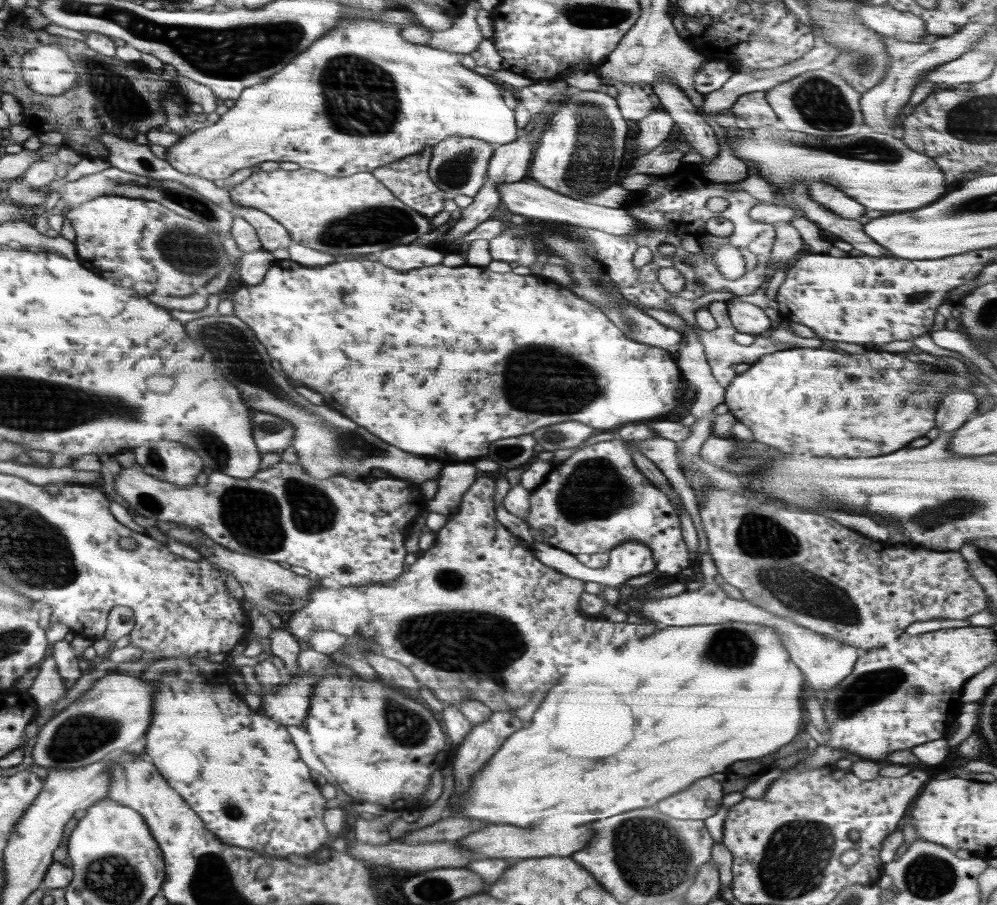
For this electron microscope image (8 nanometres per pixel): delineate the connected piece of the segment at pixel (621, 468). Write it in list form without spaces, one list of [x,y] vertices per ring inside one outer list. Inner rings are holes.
[[[619,439],[598,442],[572,454],[552,470],[552,476],[531,493],[529,501],[525,522],[535,540],[574,556],[609,551],[623,542],[636,541],[652,549],[655,569],[662,576],[674,578],[693,565],[676,507],[640,473]],[[546,526],[554,528],[552,536],[541,535]]]

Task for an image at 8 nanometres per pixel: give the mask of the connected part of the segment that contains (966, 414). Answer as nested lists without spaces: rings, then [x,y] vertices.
[[[949,390],[936,412],[936,428],[941,433],[954,432],[974,416],[976,408],[978,400],[970,390]]]

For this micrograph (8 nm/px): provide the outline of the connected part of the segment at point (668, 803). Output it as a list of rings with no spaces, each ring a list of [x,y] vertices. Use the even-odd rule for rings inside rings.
[[[714,778],[696,780],[688,790],[660,800],[658,810],[680,820],[706,820],[722,806],[722,783]]]

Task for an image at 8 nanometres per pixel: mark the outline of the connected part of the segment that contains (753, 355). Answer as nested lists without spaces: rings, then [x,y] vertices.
[[[713,301],[708,306],[710,313],[714,317],[717,328],[714,332],[704,332],[701,328],[698,329],[698,336],[700,342],[704,345],[705,355],[710,364],[712,374],[714,378],[720,383],[720,386],[726,388],[732,379],[736,377],[734,371],[734,364],[740,364],[740,362],[756,362],[759,358],[762,358],[764,354],[772,354],[772,352],[780,352],[780,350],[788,350],[790,346],[788,344],[774,344],[775,340],[770,336],[755,335],[755,341],[749,346],[744,346],[734,341],[734,334],[737,332],[736,328],[732,326],[731,318],[729,317],[728,304],[724,301]]]

